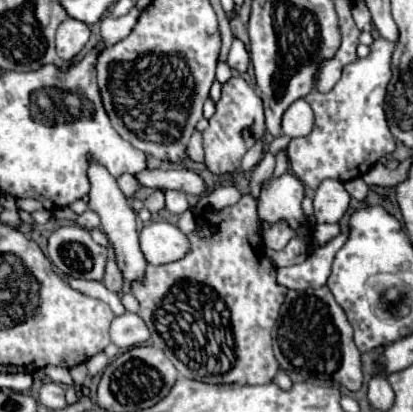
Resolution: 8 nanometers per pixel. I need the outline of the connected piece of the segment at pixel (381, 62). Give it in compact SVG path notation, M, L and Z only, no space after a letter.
M376 37L370 45L370 55L346 65L342 77L328 93L312 91L306 97L314 111L314 129L306 137L290 139L286 155L290 167L294 167L294 175L310 189L316 189L324 179L336 179L342 183L356 179L360 177L360 163L364 175L384 155L394 151L396 141L392 141L384 115L384 97L386 85L392 77L390 61L394 47L396 45L390 45L390 41Z

